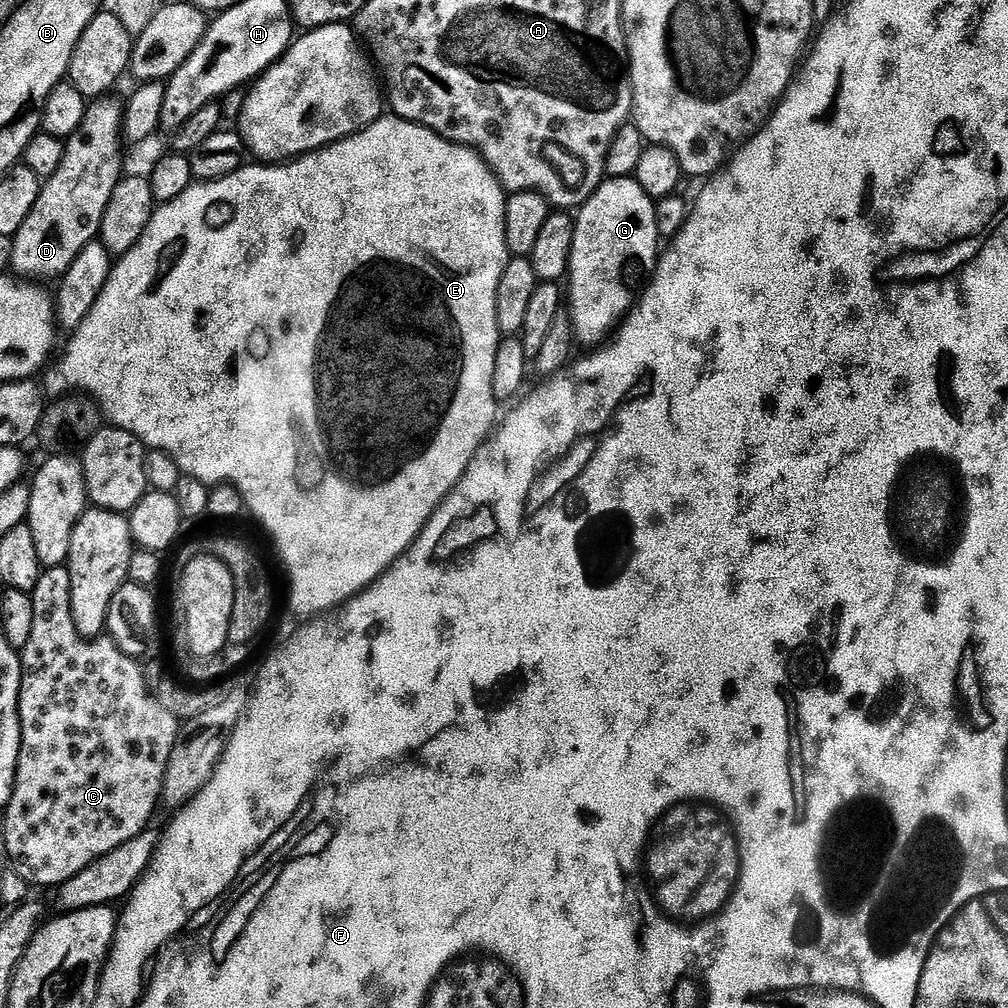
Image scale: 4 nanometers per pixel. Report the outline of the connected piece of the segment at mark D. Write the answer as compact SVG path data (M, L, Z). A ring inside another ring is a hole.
M89 103L88 113L92 116L90 130L80 128L72 136L67 137L64 146L64 162L58 174L54 174L43 185L40 198L36 203L30 218L22 226L22 230L14 237L16 249L12 252L12 264L29 272L29 277L56 276L63 277L71 265L78 258L88 244L92 243L101 235L104 226L102 208L106 207L106 200L112 200L110 190L116 190L114 182L121 182L118 175L118 160L116 160L116 142L114 136L106 136L102 132L100 144L96 142L98 130L94 128L100 122L94 122L96 108ZM84 132L90 132L86 136L92 136L90 150L86 152L86 142L90 138L84 138ZM104 156L104 160L100 160ZM86 168L98 168L94 170L96 176L84 176Z

